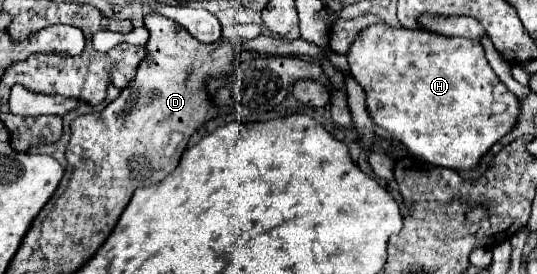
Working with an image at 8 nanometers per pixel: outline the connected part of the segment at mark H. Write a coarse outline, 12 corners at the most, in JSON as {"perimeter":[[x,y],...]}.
{"perimeter":[[373,24],[347,52],[373,122],[471,170],[521,104],[481,42]]}

